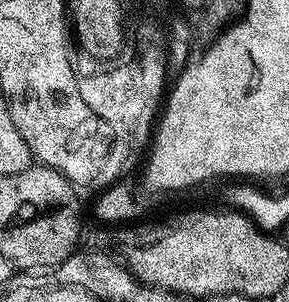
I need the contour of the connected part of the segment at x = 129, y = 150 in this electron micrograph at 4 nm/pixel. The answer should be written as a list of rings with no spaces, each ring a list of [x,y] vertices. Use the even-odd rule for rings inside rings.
[[[148,30],[146,34],[148,34],[148,40],[142,40],[142,42],[146,42],[144,44],[146,52],[144,52],[142,60],[136,60],[134,64],[130,64],[122,70],[116,70],[112,74],[100,76],[98,80],[81,82],[81,98],[86,101],[87,106],[100,119],[103,116],[108,118],[108,125],[112,130],[111,149],[107,157],[107,165],[102,174],[92,178],[91,181],[83,182],[80,186],[81,189],[100,190],[123,177],[127,177],[141,154],[143,157],[145,148],[149,145],[154,123],[164,98],[166,90],[164,82],[168,78],[168,71],[165,33],[156,34],[154,30]]]

